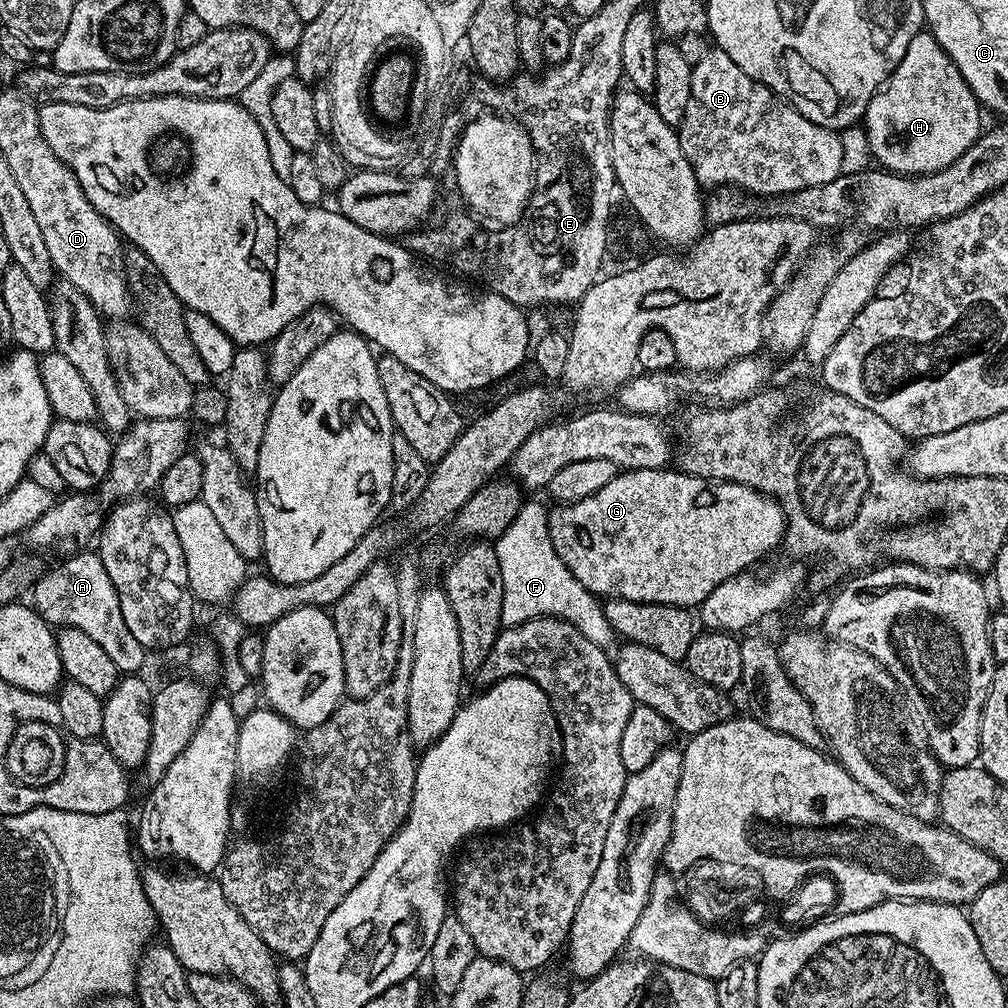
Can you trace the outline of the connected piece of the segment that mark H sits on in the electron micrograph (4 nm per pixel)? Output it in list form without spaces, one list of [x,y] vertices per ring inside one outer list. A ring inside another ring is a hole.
[[[921,30],[910,38],[902,62],[870,98],[862,127],[868,136],[871,159],[884,171],[930,176],[948,168],[980,137],[980,112],[982,106],[950,54],[938,46],[931,32]]]

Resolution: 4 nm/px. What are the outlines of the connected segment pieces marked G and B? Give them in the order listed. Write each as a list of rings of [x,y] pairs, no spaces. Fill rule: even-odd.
[[[672,466],[617,471],[613,480],[602,486],[594,495],[572,503],[561,503],[548,513],[550,542],[554,546],[558,558],[562,558],[562,562],[566,562],[570,574],[574,574],[574,578],[578,578],[578,582],[582,582],[582,586],[586,586],[586,590],[608,600],[669,604],[689,610],[700,605],[708,597],[710,590],[722,586],[722,582],[739,576],[741,572],[749,571],[753,567],[751,564],[758,563],[767,552],[772,551],[776,546],[778,548],[784,538],[784,526],[784,511],[780,509],[780,503],[773,500],[771,496],[765,496],[763,492],[738,482],[707,480],[701,476],[691,476],[688,472],[681,472]]]
[[[715,46],[692,65],[690,102],[678,126],[682,154],[690,162],[696,180],[705,189],[731,186],[757,198],[779,198],[791,192],[834,182],[842,174],[840,132],[810,122],[795,106],[759,84],[742,66],[734,66],[730,54]]]

